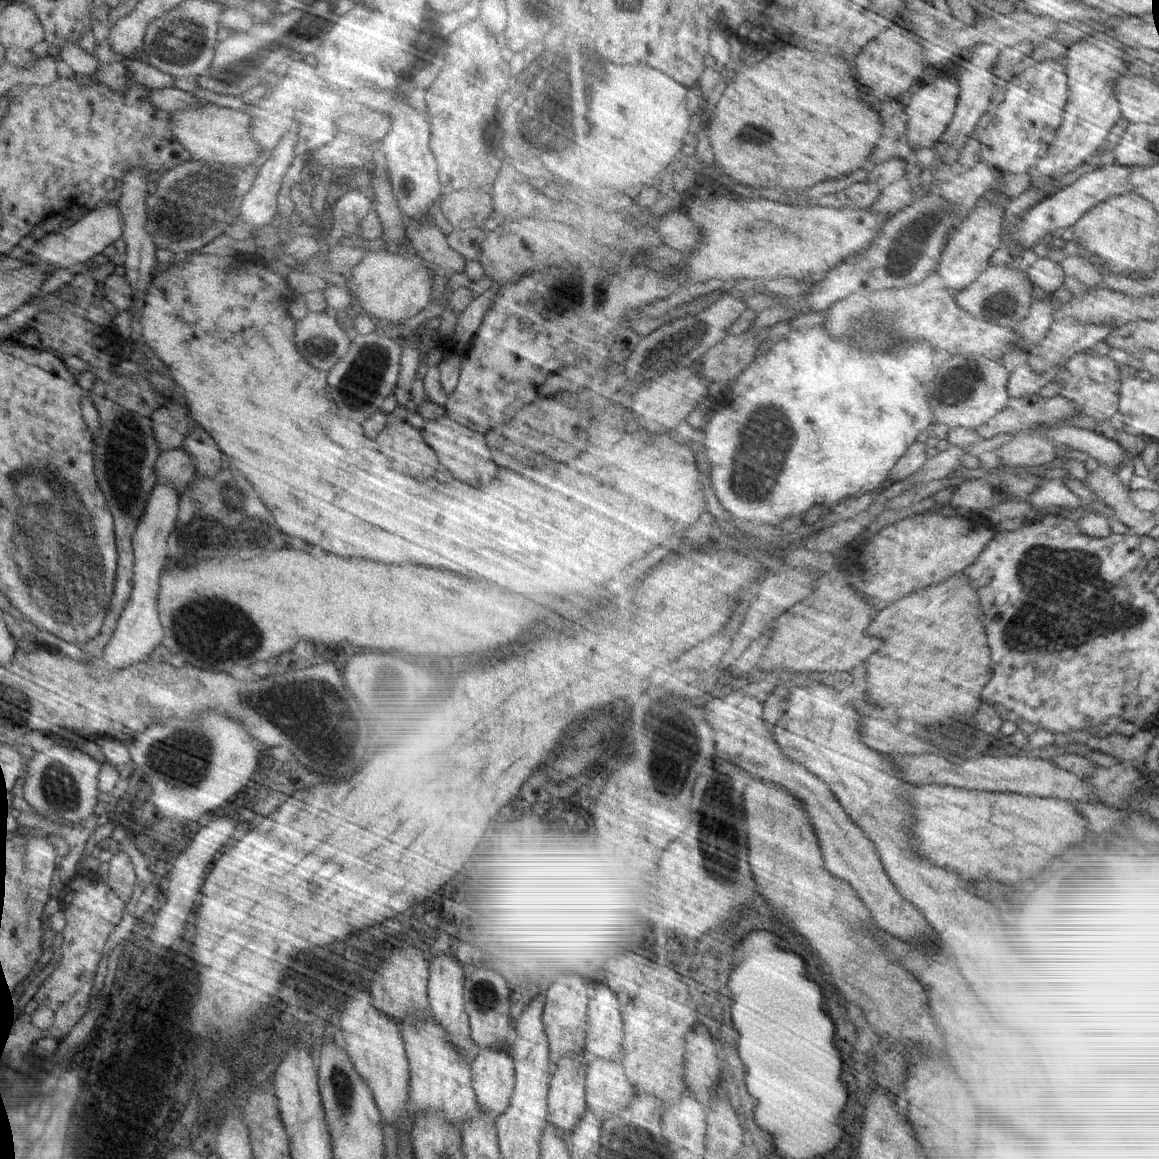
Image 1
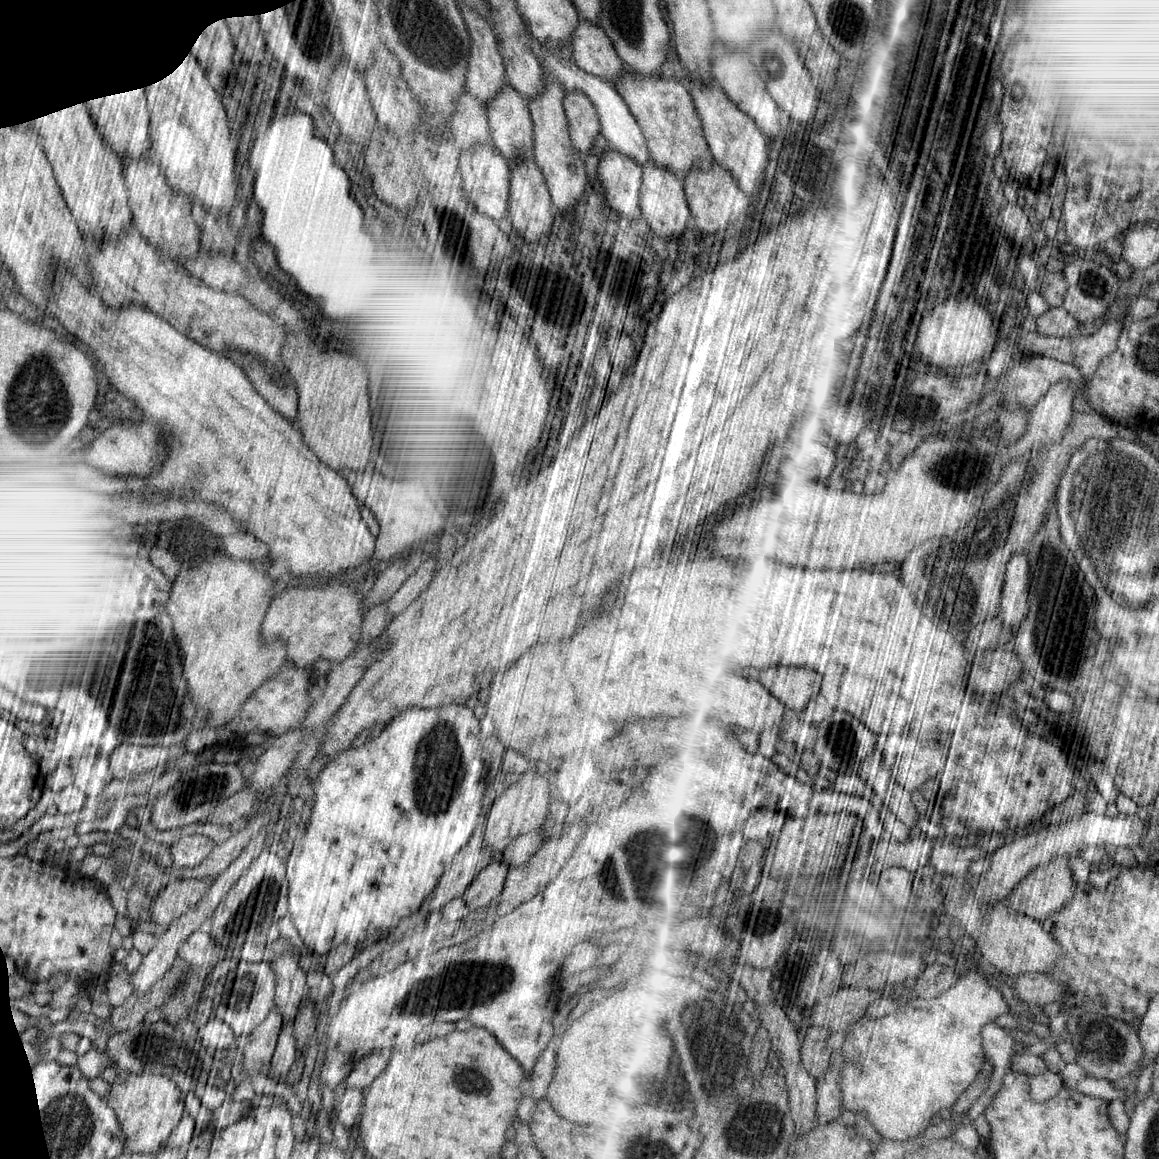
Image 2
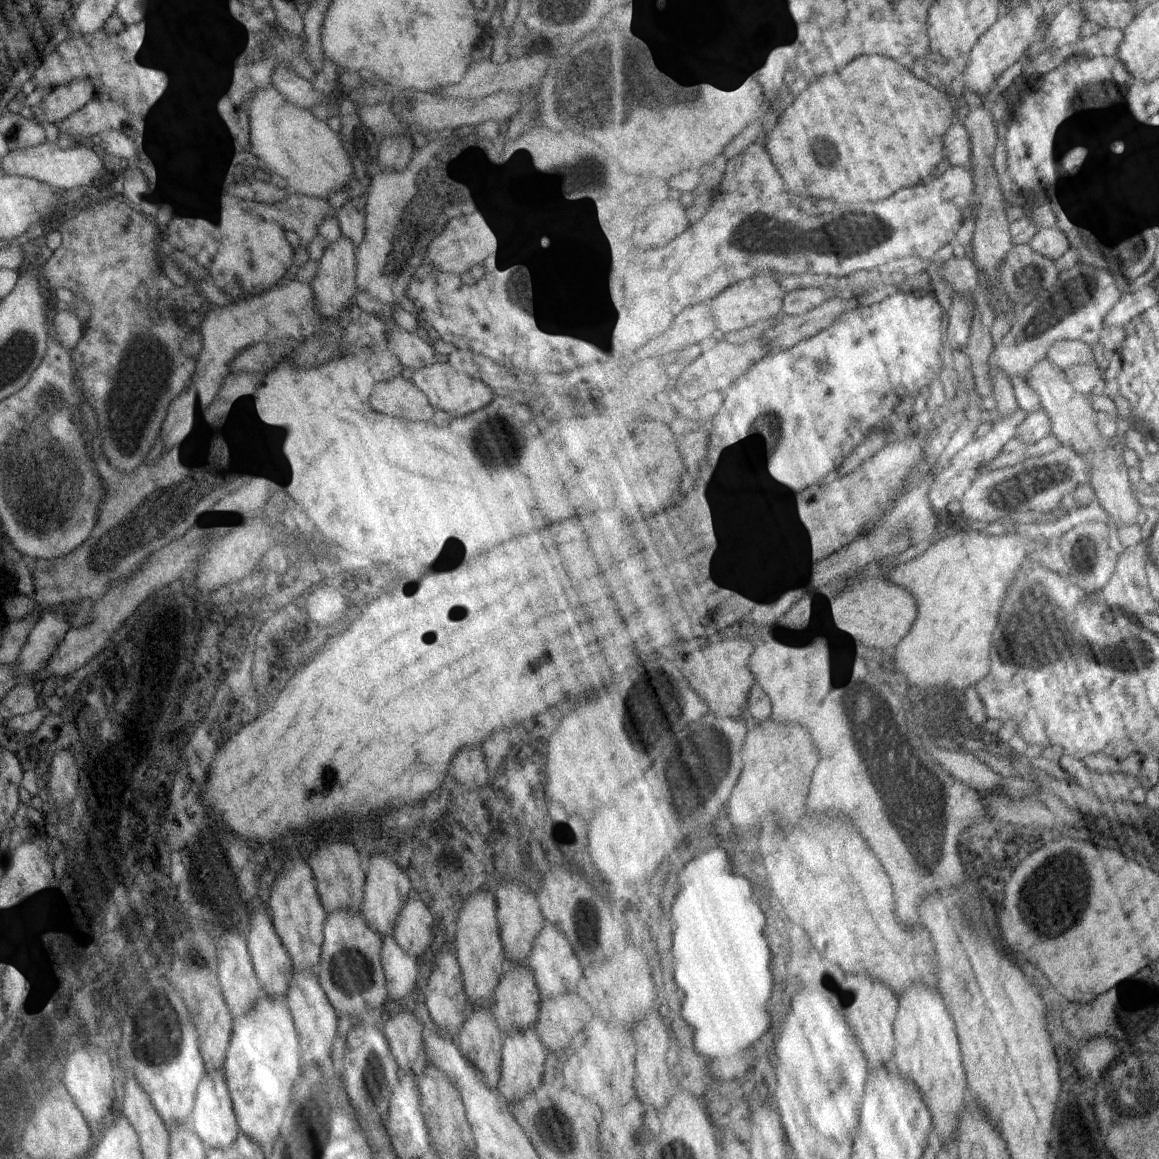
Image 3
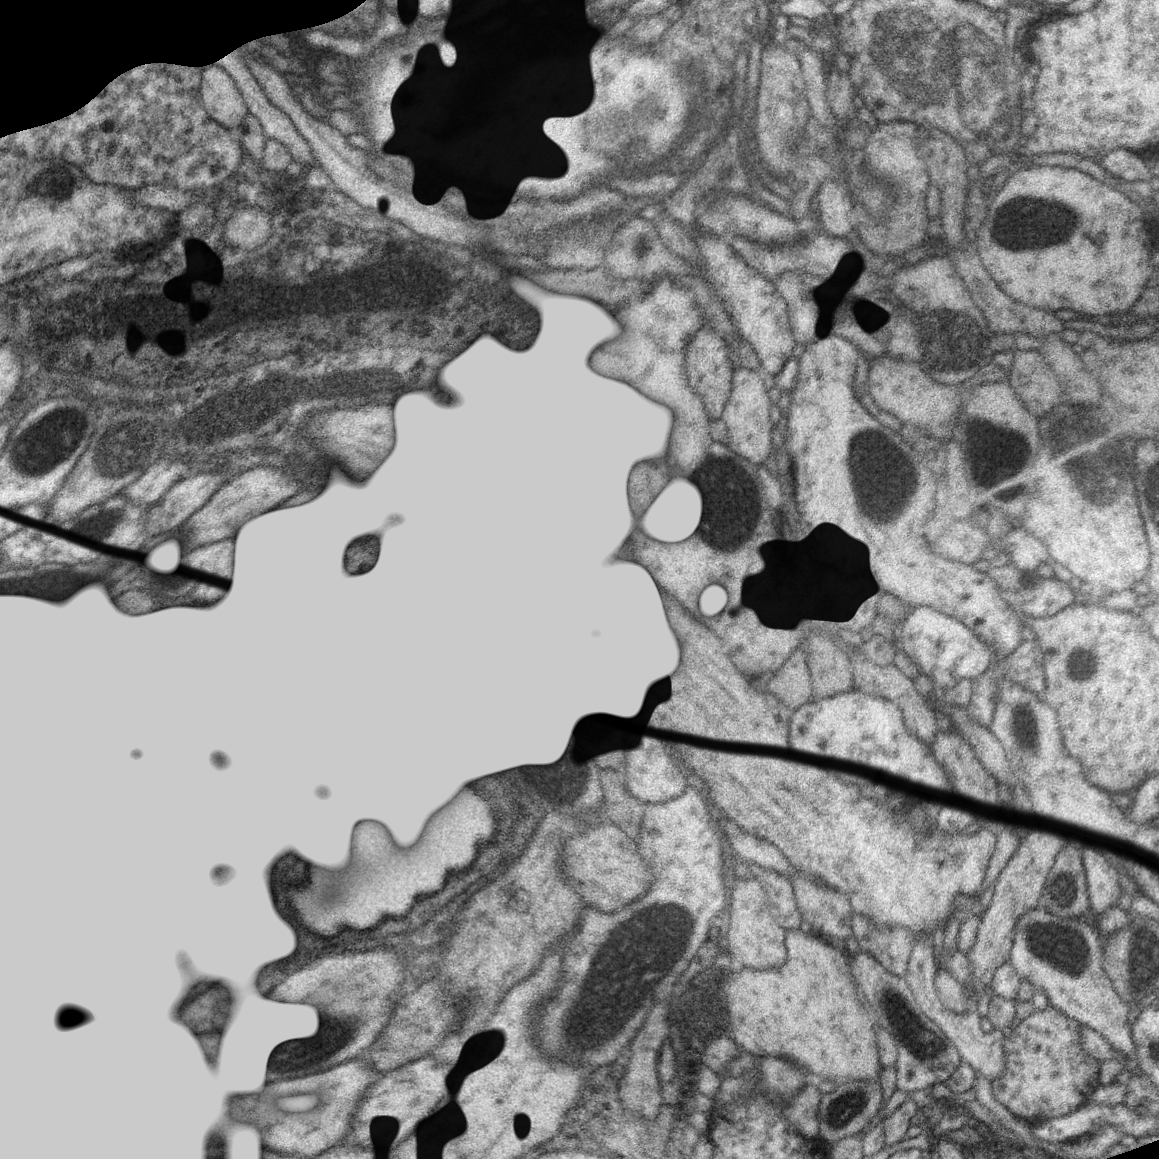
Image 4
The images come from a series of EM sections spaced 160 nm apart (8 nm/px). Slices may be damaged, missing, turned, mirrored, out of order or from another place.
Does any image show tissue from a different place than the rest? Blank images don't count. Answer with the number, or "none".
none

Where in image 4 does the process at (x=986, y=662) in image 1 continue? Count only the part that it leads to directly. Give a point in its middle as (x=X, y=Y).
(x=812, y=1009)

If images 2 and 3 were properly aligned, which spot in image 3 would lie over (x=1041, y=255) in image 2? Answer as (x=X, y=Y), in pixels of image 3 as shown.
(x=50, y=752)

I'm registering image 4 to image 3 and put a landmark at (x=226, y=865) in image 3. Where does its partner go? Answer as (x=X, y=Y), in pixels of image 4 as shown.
(x=213, y=446)

